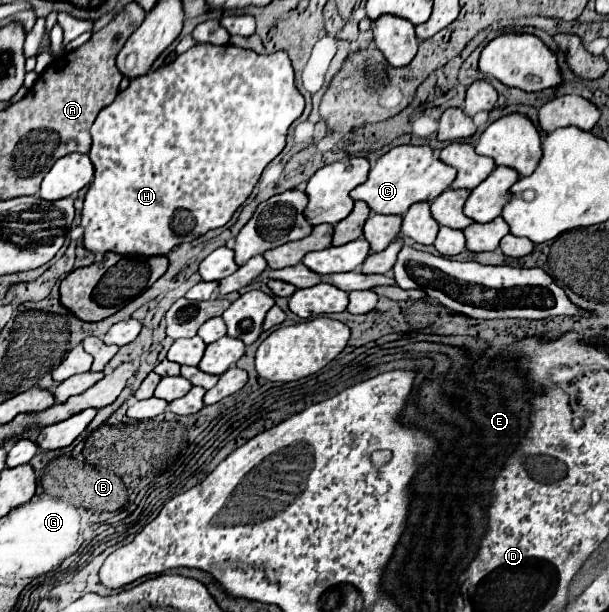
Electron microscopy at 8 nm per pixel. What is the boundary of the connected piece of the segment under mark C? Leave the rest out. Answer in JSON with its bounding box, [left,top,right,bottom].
[352,145,456,215]

